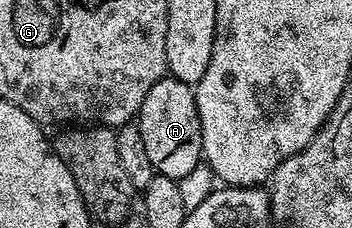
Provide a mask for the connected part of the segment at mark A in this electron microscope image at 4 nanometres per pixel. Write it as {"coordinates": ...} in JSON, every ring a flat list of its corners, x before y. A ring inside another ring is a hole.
{"coordinates":[[170,75,153,83,153,87,149,87,149,95,145,95,145,103,141,103,139,108,137,126,141,140,145,143,149,162,158,176,178,182,201,162,201,119,197,115,195,90,192,86]]}

